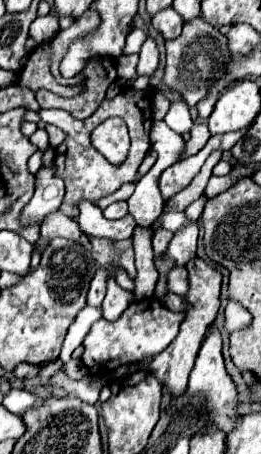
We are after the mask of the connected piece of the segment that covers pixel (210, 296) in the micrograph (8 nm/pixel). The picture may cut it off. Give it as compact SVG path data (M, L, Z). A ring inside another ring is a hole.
M193 258L185 268L189 272L189 290L183 296L183 300L185 300L183 312L187 312L187 320L183 320L183 328L179 328L179 336L149 364L149 372L159 382L163 382L173 394L181 394L187 388L187 380L189 380L189 372L195 364L195 356L197 356L201 342L207 334L207 328L215 320L215 316L219 312L219 304L221 304L221 300L219 300L221 278L223 278L221 272L215 270L213 266L209 266L207 262L203 262L201 258Z

